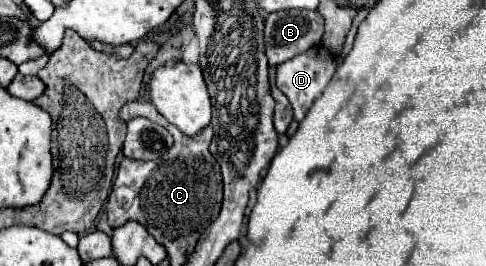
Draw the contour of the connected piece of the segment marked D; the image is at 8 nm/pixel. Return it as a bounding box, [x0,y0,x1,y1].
[277,46,335,122]

